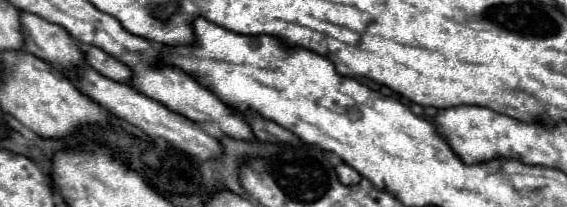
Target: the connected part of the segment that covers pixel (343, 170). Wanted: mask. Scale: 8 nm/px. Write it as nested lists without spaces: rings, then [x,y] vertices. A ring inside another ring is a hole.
[[[340,163],[338,167],[336,167],[336,173],[338,173],[338,179],[340,179],[340,183],[342,185],[354,185],[354,183],[360,183],[360,179],[362,179],[362,175],[356,171],[356,169],[352,169],[350,165],[346,165],[346,163]]]

